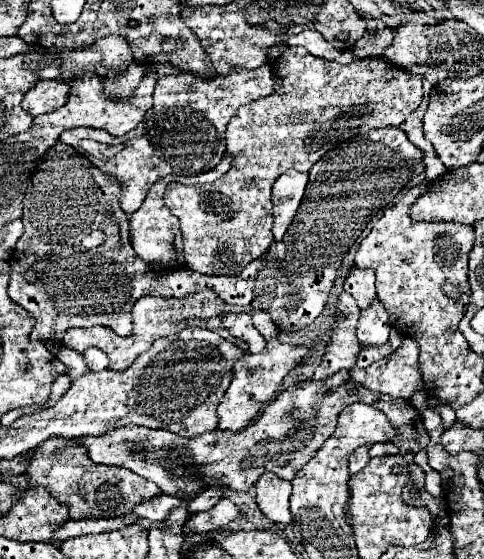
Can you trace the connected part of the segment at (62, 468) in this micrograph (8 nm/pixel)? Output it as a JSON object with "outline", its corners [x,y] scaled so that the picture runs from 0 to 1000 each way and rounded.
{"outline":[[[97,785],[89,796],[81,796],[52,846],[60,850],[64,868],[89,868],[114,893],[130,896],[143,907],[147,928],[238,928],[262,921],[287,896],[333,886],[333,875],[320,864],[287,853],[275,843],[188,828],[176,800],[151,792],[147,785]]]}

